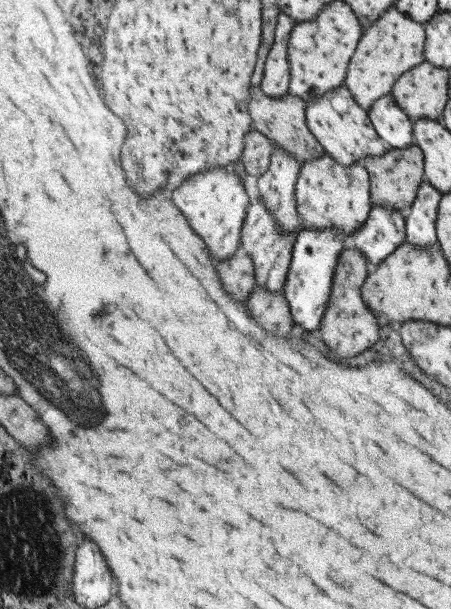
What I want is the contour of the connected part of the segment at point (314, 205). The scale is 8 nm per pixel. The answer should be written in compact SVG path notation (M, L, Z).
M327 153L303 163L295 185L297 213L305 228L341 228L345 237L365 224L373 207L370 195L369 172L361 161L343 166Z

